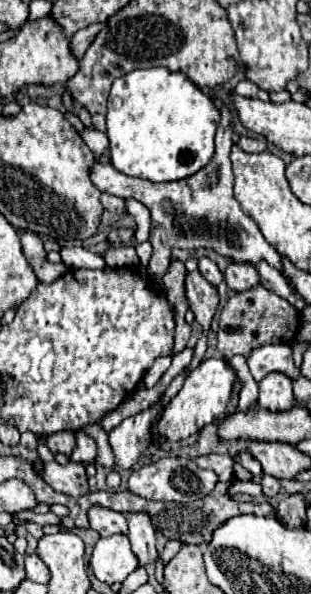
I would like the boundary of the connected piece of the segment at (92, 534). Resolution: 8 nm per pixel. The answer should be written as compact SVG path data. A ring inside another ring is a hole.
M75 529L75 533L85 541L85 549L93 549L93 545L99 539L99 533L93 529Z

